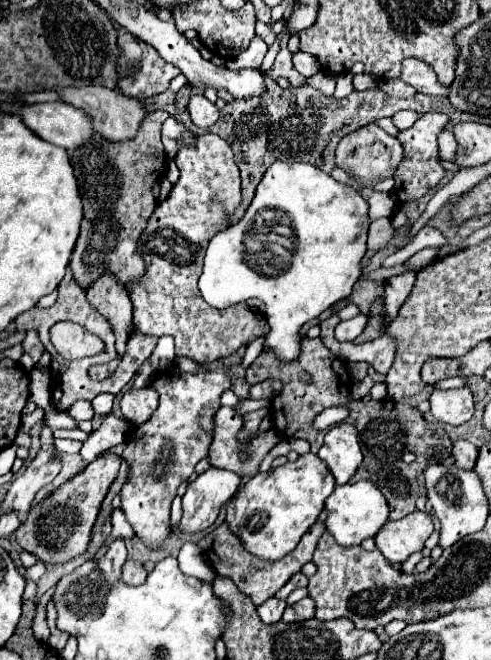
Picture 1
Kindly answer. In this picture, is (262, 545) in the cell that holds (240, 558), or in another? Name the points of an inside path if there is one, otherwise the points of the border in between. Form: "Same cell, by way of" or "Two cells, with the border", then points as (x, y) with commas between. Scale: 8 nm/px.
Two cells, with the border (225, 522), (228, 523), (229, 528), (240, 538), (243, 546), (252, 555), (271, 561), (277, 561), (290, 553), (292, 549), (296, 548), (301, 538)

